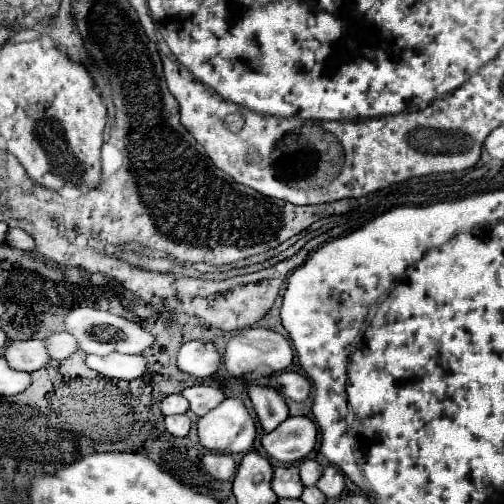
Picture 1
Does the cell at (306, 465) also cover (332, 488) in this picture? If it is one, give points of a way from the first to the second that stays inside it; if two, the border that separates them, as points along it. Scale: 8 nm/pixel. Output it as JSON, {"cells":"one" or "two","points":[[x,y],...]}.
{"cells":"two","points":[[316,486],[317,481],[321,478],[324,468]]}

